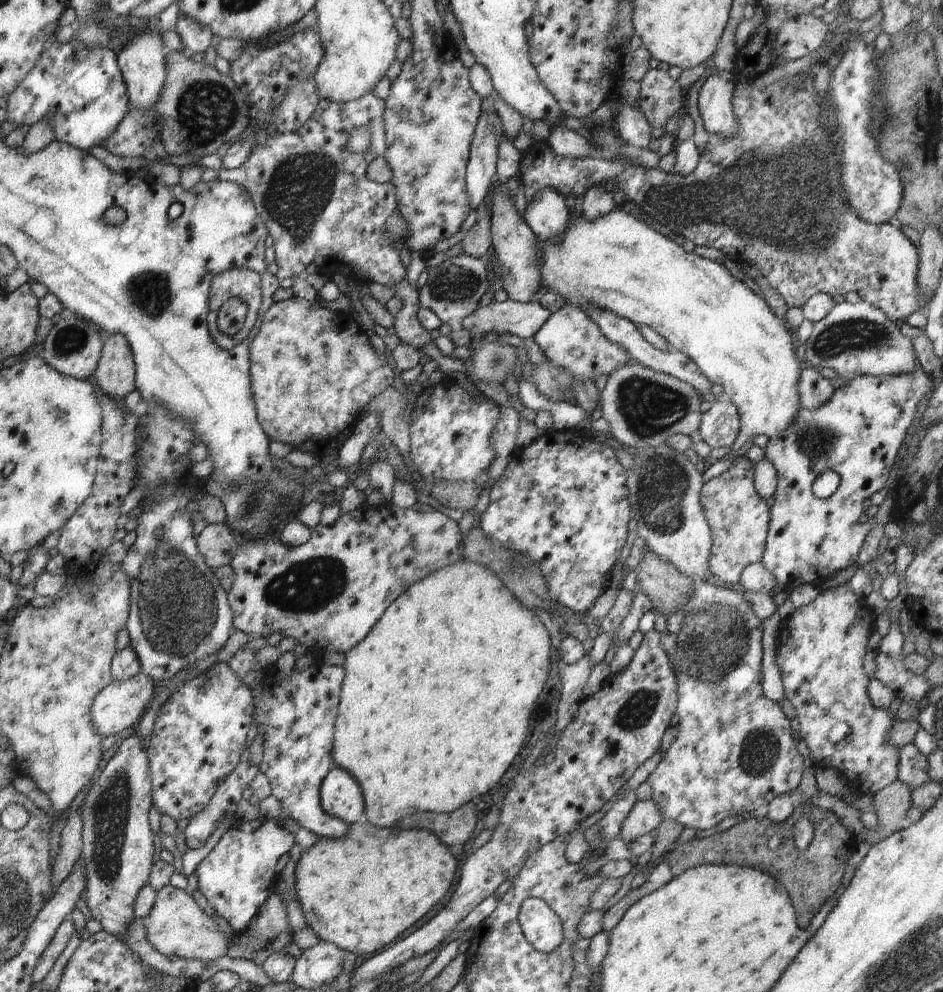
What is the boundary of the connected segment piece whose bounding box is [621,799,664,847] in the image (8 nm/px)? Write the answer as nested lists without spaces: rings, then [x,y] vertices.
[[[652,799],[636,801],[621,826],[625,847],[631,840],[648,835],[659,826],[663,819],[660,809]]]

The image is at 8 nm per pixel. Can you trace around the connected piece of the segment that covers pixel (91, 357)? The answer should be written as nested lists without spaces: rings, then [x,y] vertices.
[[[78,318],[60,319],[43,342],[43,359],[58,372],[77,379],[90,379],[96,370],[105,335],[93,322]]]

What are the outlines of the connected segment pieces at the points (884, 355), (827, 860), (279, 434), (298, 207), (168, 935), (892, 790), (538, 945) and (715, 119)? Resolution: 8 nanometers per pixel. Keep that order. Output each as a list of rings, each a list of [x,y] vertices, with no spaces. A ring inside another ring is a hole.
[[[866,301],[835,303],[828,316],[813,325],[813,331],[805,343],[805,366],[817,370],[830,368],[846,380],[852,380],[855,376],[909,373],[915,369],[917,359],[914,346],[902,334],[901,324],[892,322],[884,312]]]
[[[808,802],[796,805],[792,816],[784,822],[775,823],[767,816],[747,818],[730,829],[703,839],[693,838],[677,843],[664,855],[671,871],[678,877],[685,870],[700,865],[738,865],[752,867],[773,876],[787,890],[791,898],[796,922],[801,929],[841,884],[841,876],[849,858],[857,849],[856,840],[833,812],[813,807]],[[800,818],[809,818],[814,824],[814,837],[805,851],[794,845],[792,826]],[[832,890],[832,892],[826,892]]]
[[[293,296],[287,300],[277,301],[270,306],[264,315],[264,320],[260,325],[258,334],[250,345],[249,351],[252,394],[256,412],[258,412],[257,419],[260,420],[264,434],[268,436],[270,442],[276,441],[290,444],[294,450],[315,454],[320,460],[322,460],[326,452],[332,452],[332,450],[336,450],[344,444],[344,441],[353,431],[353,426],[358,422],[359,414],[373,396],[379,395],[392,384],[397,384],[397,371],[391,360],[389,357],[380,355],[375,351],[375,348],[368,340],[368,335],[359,326],[356,319],[352,318],[350,314],[345,315],[340,312],[330,311],[322,307],[319,302],[307,301],[301,297]]]
[[[366,93],[364,96],[356,100],[351,100],[343,103],[330,103],[326,108],[318,121],[311,121],[308,119],[296,132],[279,133],[273,138],[268,138],[264,145],[254,145],[251,155],[248,160],[241,164],[238,168],[224,168],[222,167],[218,172],[218,179],[223,181],[231,181],[243,186],[251,196],[252,202],[254,203],[256,212],[260,215],[260,218],[264,221],[268,233],[273,238],[273,245],[275,250],[275,261],[278,264],[278,273],[275,274],[279,280],[284,278],[292,278],[297,276],[305,275],[305,268],[308,264],[316,264],[317,268],[322,266],[328,266],[332,262],[342,263],[342,266],[346,270],[342,270],[343,274],[346,275],[350,281],[361,282],[362,284],[370,284],[372,282],[380,282],[384,286],[398,285],[406,278],[406,263],[404,251],[394,250],[392,248],[393,240],[387,239],[384,234],[384,223],[390,214],[397,212],[397,200],[395,197],[394,185],[388,183],[377,183],[375,181],[366,178],[366,168],[368,164],[378,156],[384,156],[387,151],[388,145],[385,135],[384,126],[384,114],[385,106],[384,99],[379,99],[376,95]],[[361,126],[367,126],[371,132],[370,148],[363,152],[363,154],[354,154],[347,149],[347,142],[350,133]]]
[[[170,884],[157,891],[152,910],[148,918],[144,918],[144,926],[150,944],[167,957],[210,962],[226,955],[232,946],[214,919],[200,909],[194,897],[184,888]]]
[[[896,779],[891,785],[885,786],[880,792],[877,792],[871,810],[878,816],[880,830],[867,830],[862,842],[871,843],[872,846],[899,831],[900,819],[906,814],[911,804],[913,804],[911,790],[900,779]]]
[[[525,898],[517,919],[528,942],[540,952],[554,952],[565,939],[560,917],[542,899]]]
[[[719,71],[709,76],[699,91],[698,110],[709,133],[723,137],[737,133],[738,119],[732,104],[734,76],[733,71]]]

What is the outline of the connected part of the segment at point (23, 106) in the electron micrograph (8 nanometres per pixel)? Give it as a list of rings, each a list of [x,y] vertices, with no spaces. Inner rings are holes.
[[[73,38],[68,43],[56,40],[47,50],[43,50],[34,68],[6,99],[6,120],[12,120],[17,128],[22,125],[30,128],[37,120],[48,119],[53,126],[56,140],[85,151],[92,146],[102,146],[103,140],[116,130],[130,106],[114,51],[106,47],[89,49],[82,43],[76,43]]]

